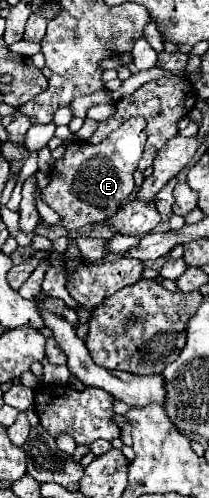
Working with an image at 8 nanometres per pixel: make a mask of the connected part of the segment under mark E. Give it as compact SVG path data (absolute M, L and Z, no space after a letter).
M135 116L125 120L101 144L89 144L81 140L71 142L65 156L55 162L53 168L57 168L57 172L41 190L41 200L61 216L61 224L67 230L109 220L135 190L133 172L141 160L145 140L145 120Z

